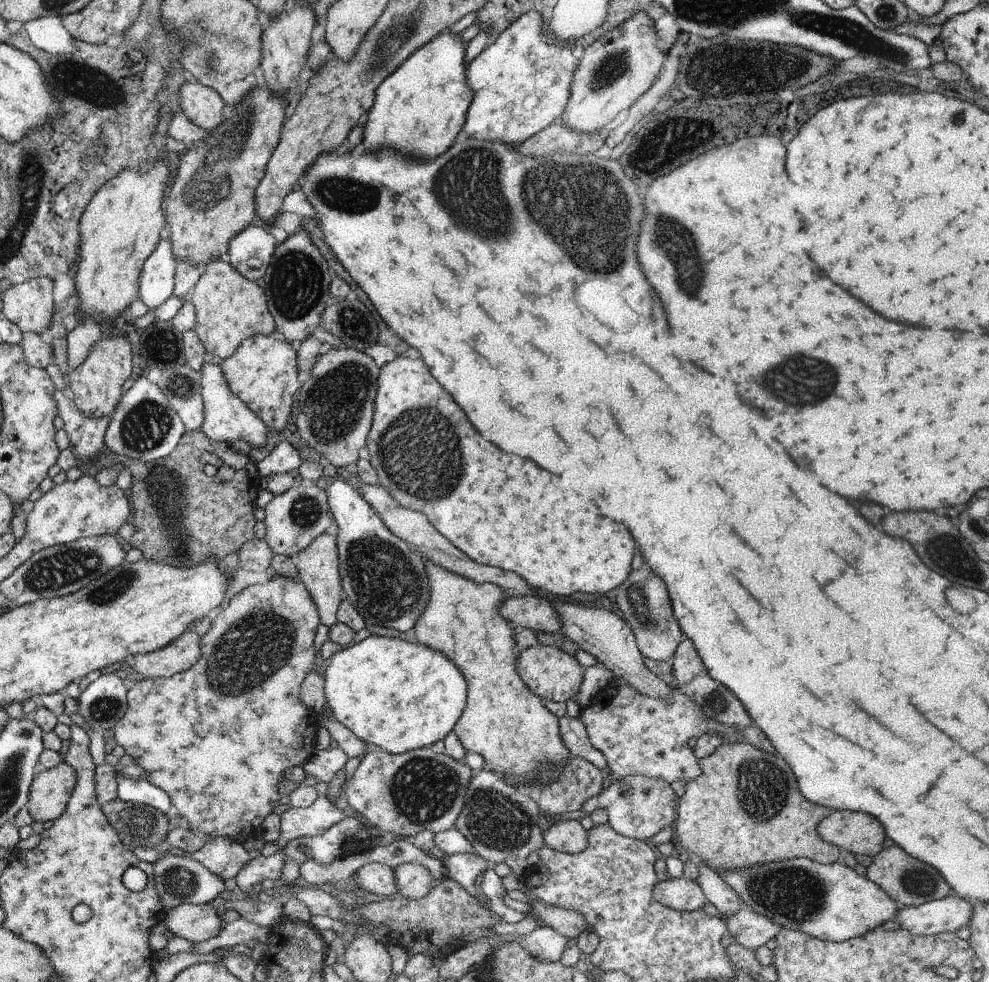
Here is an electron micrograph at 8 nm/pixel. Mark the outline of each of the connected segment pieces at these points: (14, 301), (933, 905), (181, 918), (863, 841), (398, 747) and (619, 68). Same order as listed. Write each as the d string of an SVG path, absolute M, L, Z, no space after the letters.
M39 276L27 282L9 286L1 294L1 316L15 324L21 334L39 334L51 324L53 298L51 298L51 278Z
M947 896L943 900L933 900L921 906L899 906L895 914L895 922L901 930L907 930L913 936L937 936L937 934L953 934L957 928L967 926L973 916L969 902Z
M179 904L177 908L165 912L161 922L165 924L169 936L181 936L191 944L207 942L223 930L217 910L209 904Z
M831 812L817 826L821 840L833 844L843 854L865 854L877 856L883 848L883 828L881 824L863 812Z
M369 636L353 646L347 646L327 660L325 672L325 698L333 716L347 726L367 748L375 746L389 754L405 754L411 750L429 748L433 742L443 740L457 724L467 704L467 682L459 668L439 650L405 642L401 638Z
M635 12L623 24L589 44L575 68L569 102L559 116L563 126L581 134L593 134L611 124L621 112L627 112L627 108L653 86L663 68L659 44L661 36L657 34L655 22L645 12Z

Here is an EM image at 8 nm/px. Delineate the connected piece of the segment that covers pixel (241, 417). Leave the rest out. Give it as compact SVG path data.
M203 362L201 372L201 400L203 400L203 424L201 430L211 442L235 442L235 440L245 440L255 446L263 446L267 428L265 424L231 392L227 378L221 370L221 366Z

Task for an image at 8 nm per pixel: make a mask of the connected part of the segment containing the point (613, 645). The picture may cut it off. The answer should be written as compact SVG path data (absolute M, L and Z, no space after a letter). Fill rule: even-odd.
M555 598L553 606L559 612L561 622L563 622L563 628L559 632L563 636L567 636L569 640L573 640L579 650L589 652L591 656L597 658L597 662L603 662L603 666L609 668L615 678L623 678L629 686L633 686L635 690L639 690L641 694L645 694L649 698L667 698L669 696L671 688L645 668L645 664L643 664L645 658L641 656L641 652L635 644L635 636L625 620L619 620L607 608L601 608L601 610L595 610L591 606L581 608L581 606L575 606L575 602L561 600L561 598Z

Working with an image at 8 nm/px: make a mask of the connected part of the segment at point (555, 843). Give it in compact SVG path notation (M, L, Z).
M553 818L543 824L543 846L561 854L577 854L589 844L587 830L577 820Z

